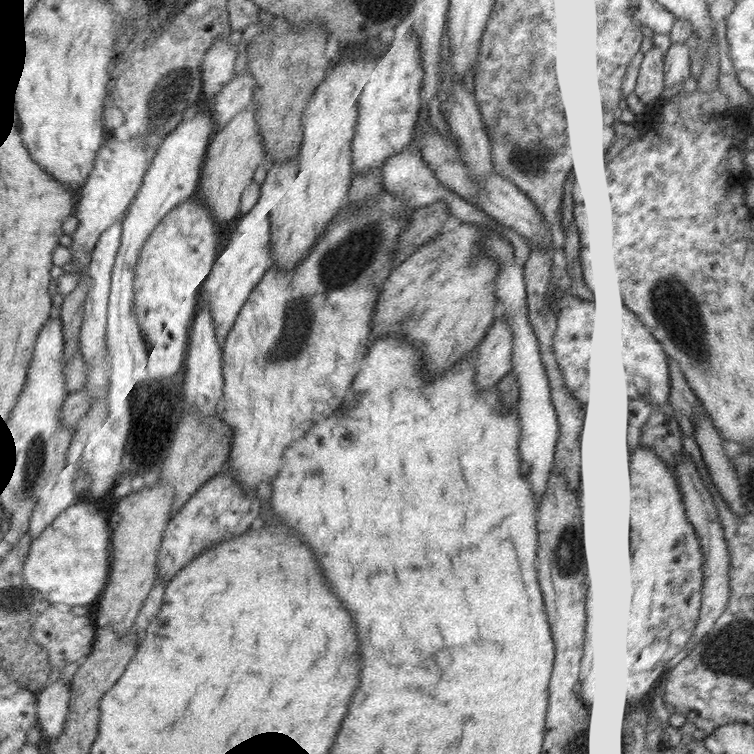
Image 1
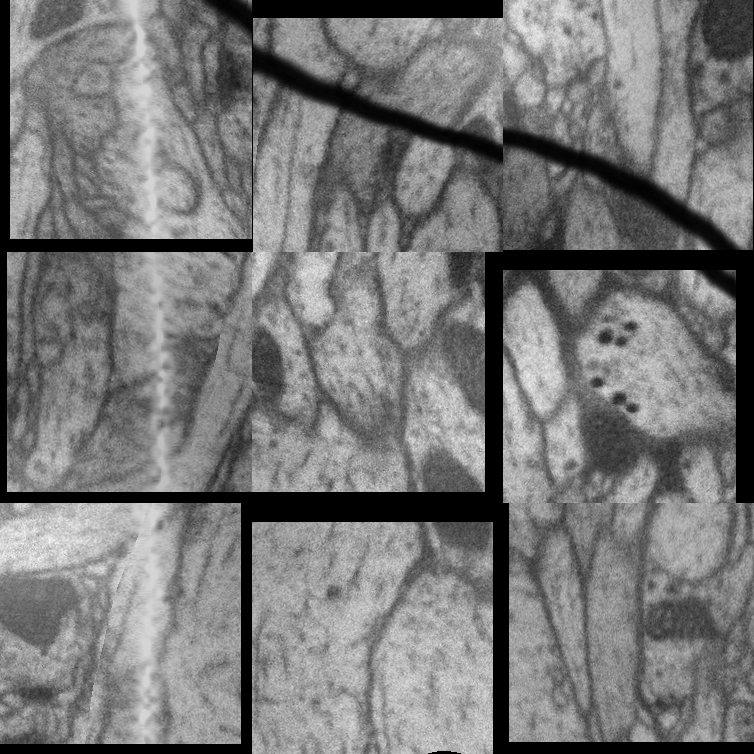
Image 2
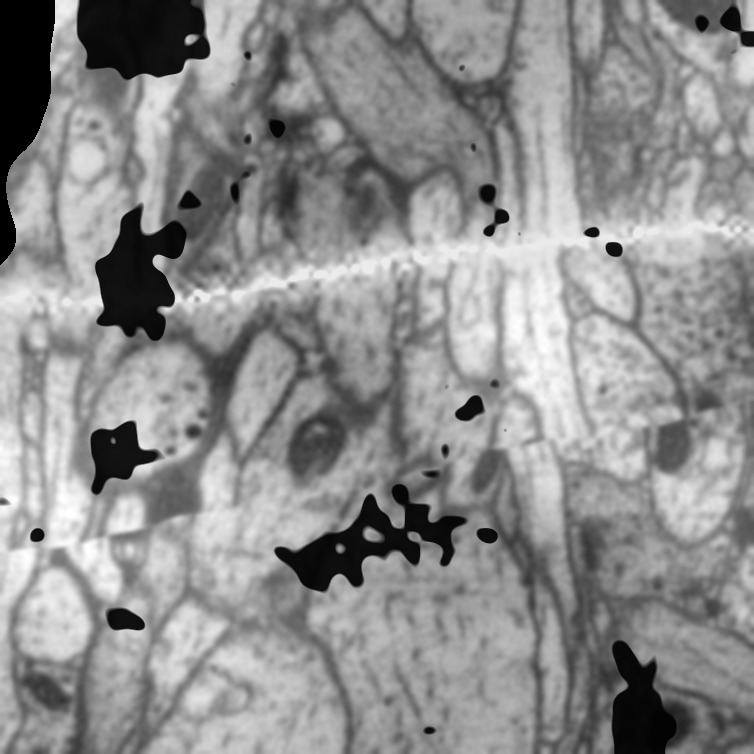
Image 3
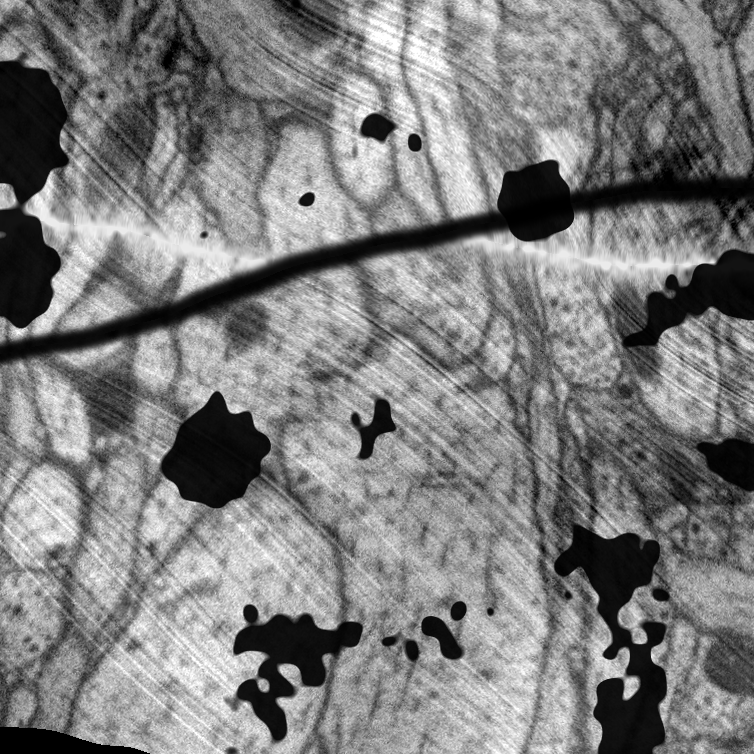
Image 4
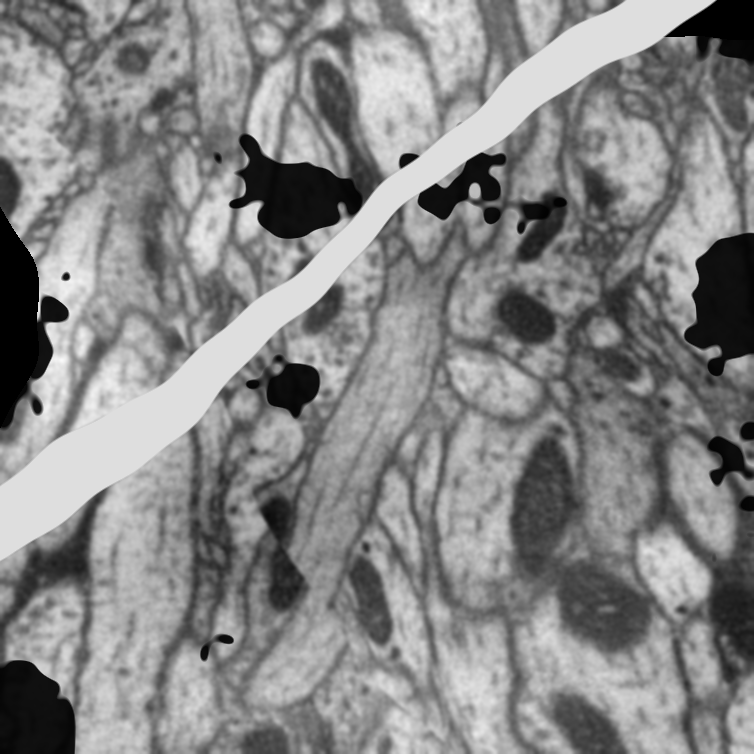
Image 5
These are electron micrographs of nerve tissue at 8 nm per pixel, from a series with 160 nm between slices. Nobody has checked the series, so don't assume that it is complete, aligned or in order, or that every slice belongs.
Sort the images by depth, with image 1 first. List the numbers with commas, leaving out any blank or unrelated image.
1, 4, 3, 2, 5

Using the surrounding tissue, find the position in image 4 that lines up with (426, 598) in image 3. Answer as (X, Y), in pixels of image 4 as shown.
(423, 489)

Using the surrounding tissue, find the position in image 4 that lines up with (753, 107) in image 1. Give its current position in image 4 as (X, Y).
(749, 126)

